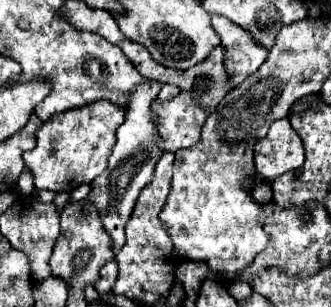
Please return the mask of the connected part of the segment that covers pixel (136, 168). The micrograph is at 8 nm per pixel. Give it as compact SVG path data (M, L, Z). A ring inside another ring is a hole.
M154 80L138 84L132 90L126 104L126 120L116 132L118 140L108 158L108 168L92 182L92 192L88 194L88 198L96 202L96 208L100 210L100 214L104 214L104 228L108 230L108 234L112 234L112 240L116 240L116 252L124 244L124 238L126 238L124 226L134 210L136 198L142 192L142 188L152 182L156 162L162 154L162 148L156 146L156 142L160 140L160 134L156 130L158 118L156 118L156 112L152 110L152 102L158 98L158 92L160 92L160 82L154 82Z

